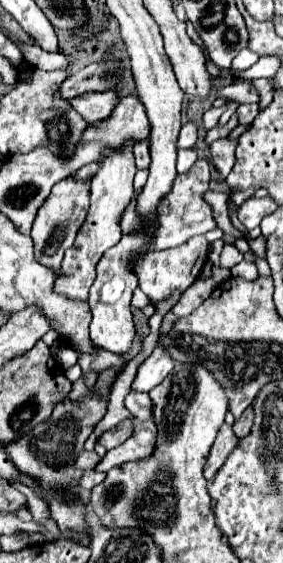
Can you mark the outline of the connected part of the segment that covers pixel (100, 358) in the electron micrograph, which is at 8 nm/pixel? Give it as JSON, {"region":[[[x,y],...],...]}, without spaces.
{"region":[[[94,345],[92,353],[78,353],[78,365],[82,367],[82,371],[104,371],[106,367],[118,367],[118,371],[124,369],[124,359],[120,355],[114,355],[110,351],[104,351],[102,347]]]}

